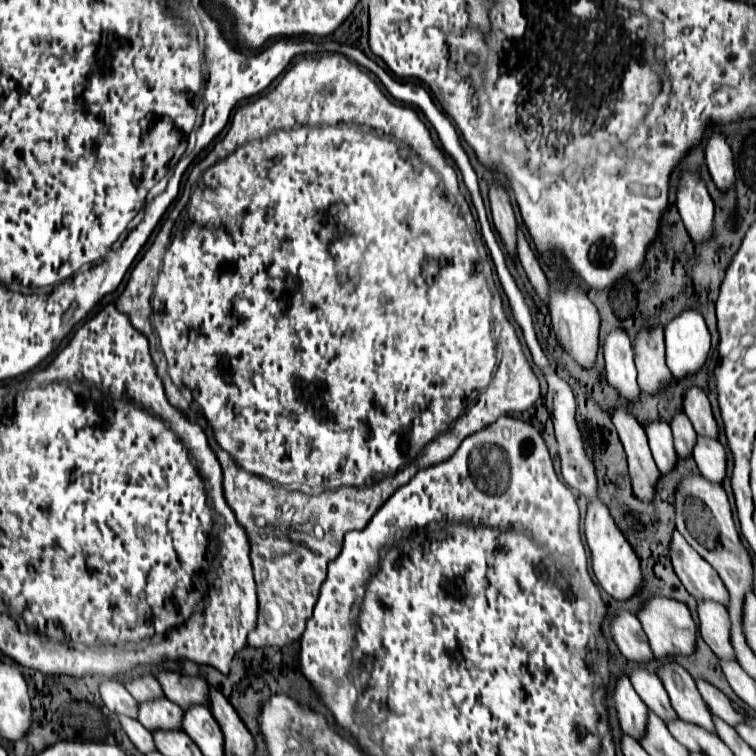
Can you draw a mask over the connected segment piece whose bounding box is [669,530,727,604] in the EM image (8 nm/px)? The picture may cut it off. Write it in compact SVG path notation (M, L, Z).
M675 530L671 536L671 548L669 548L673 572L679 576L681 584L687 588L687 592L701 600L717 600L719 604L725 604L725 586L721 584L717 572L683 540L683 536Z

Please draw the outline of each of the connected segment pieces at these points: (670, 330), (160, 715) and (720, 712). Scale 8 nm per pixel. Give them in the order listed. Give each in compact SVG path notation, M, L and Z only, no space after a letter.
M683 310L665 324L667 366L677 380L695 374L707 360L711 336L699 310Z
M165 696L139 702L137 720L149 730L177 730L177 720L181 720L181 708Z
M697 678L695 682L697 682L697 688L699 688L703 700L707 702L707 706L711 708L713 714L717 714L719 718L723 718L723 720L725 720L727 724L731 724L731 726L737 724L737 720L745 720L743 714L739 714L739 712L733 710L731 700L729 700L719 688L715 688L711 682L707 682L707 680L703 680L703 678Z

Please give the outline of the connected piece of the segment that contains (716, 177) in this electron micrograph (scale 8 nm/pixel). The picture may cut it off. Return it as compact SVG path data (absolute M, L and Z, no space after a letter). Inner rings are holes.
M711 132L711 136L707 138L705 162L717 188L727 190L735 180L735 168L733 168L731 148L721 132Z

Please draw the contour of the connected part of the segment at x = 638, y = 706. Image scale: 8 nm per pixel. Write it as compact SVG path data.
M621 674L615 682L615 690L613 690L613 706L621 724L621 730L629 736L633 736L635 740L641 738L641 732L645 732L645 712L647 706L643 704L643 700L639 698L639 694L635 692L635 688L631 686L629 678L625 674Z

